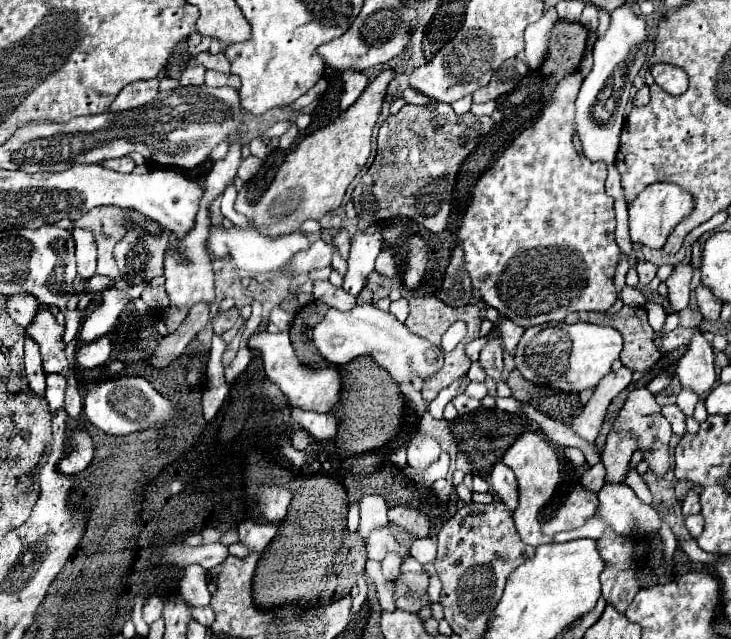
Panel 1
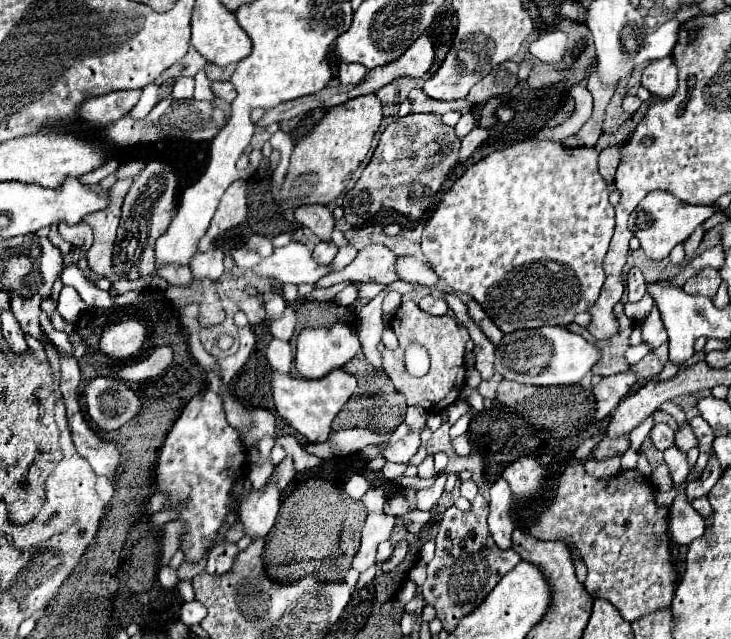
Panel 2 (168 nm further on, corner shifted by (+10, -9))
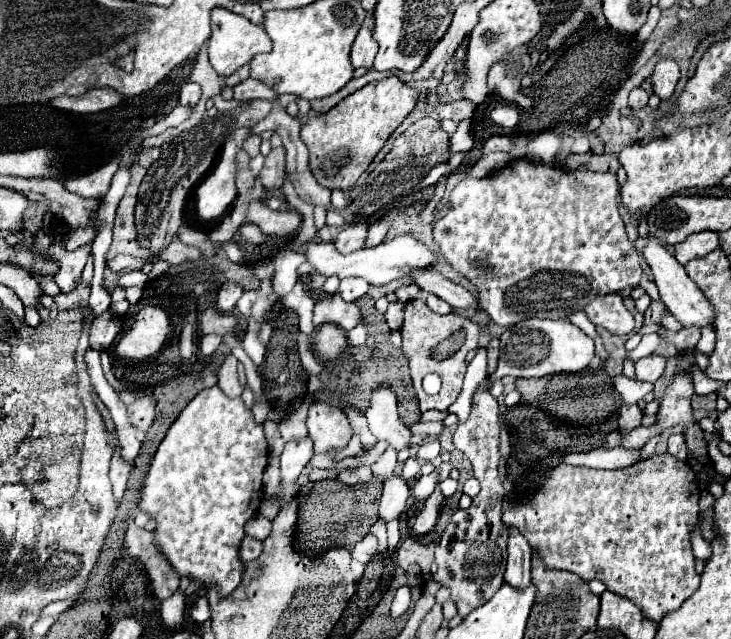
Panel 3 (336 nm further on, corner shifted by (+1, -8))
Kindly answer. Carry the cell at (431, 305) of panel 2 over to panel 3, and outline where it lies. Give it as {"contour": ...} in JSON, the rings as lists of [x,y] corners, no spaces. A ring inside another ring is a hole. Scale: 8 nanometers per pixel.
{"contour":[[[429,294],[425,302],[427,302],[427,306],[429,306],[433,312],[439,312],[439,314],[451,312],[451,306],[449,306],[445,300],[441,300],[439,296],[435,296],[435,294]]]}

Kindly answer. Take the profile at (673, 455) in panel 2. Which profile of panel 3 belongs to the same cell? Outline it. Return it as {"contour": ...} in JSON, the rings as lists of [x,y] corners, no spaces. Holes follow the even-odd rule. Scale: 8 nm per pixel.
{"contour":[[[699,528],[691,532],[691,542],[693,542],[693,554],[695,554],[695,558],[701,560],[701,562],[707,562],[707,558],[711,558],[711,546],[709,546],[709,542],[703,540]]]}

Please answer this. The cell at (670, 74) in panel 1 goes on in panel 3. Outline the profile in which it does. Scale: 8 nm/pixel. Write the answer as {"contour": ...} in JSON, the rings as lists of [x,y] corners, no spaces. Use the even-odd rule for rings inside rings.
{"contour":[[[663,58],[657,66],[655,66],[655,72],[651,76],[651,82],[653,82],[653,92],[661,98],[661,100],[667,100],[671,98],[677,82],[681,78],[681,70],[679,70],[679,64],[673,60],[673,58]]]}

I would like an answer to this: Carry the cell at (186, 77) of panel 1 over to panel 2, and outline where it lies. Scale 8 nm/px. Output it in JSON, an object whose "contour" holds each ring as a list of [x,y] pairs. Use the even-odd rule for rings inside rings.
{"contour":[[[180,77],[174,83],[174,91],[172,91],[174,99],[188,99],[192,97],[192,93],[194,93],[194,77]]]}

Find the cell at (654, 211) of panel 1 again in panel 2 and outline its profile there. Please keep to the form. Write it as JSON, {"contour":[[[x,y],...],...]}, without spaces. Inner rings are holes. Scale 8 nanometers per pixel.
{"contour":[[[652,191],[640,201],[636,211],[630,215],[630,231],[640,241],[640,247],[644,249],[648,259],[662,261],[670,255],[670,251],[678,243],[682,243],[700,223],[704,223],[712,215],[714,215],[714,207],[690,205],[678,199],[676,195],[670,195],[668,191]]]}

